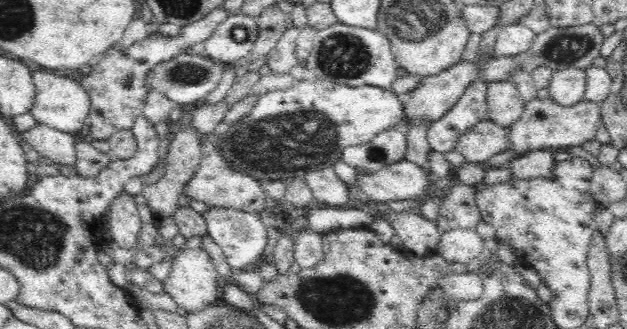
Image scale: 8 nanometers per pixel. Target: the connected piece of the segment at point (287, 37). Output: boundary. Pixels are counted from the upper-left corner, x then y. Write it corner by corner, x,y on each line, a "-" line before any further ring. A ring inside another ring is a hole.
289,26
283,33
283,36
276,47
266,55
265,64
268,64
271,73
285,74
290,73
290,69
300,63
296,57
296,43
300,33
300,29
294,26

